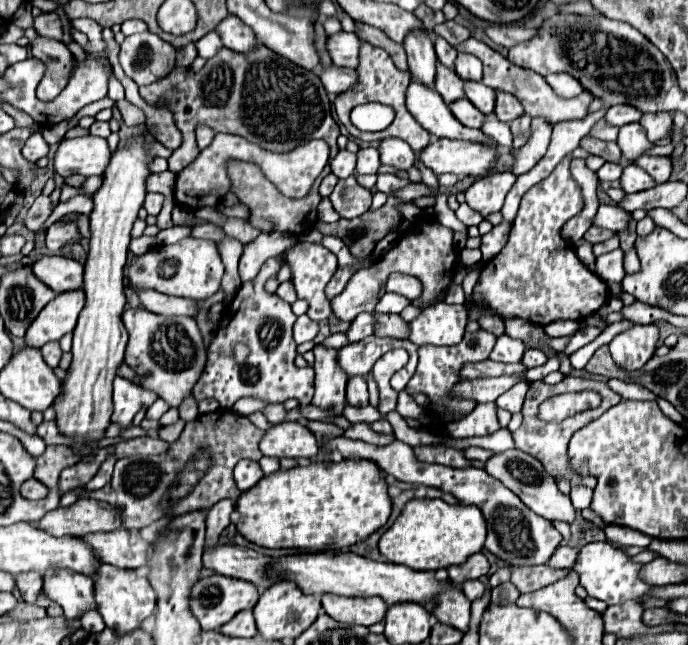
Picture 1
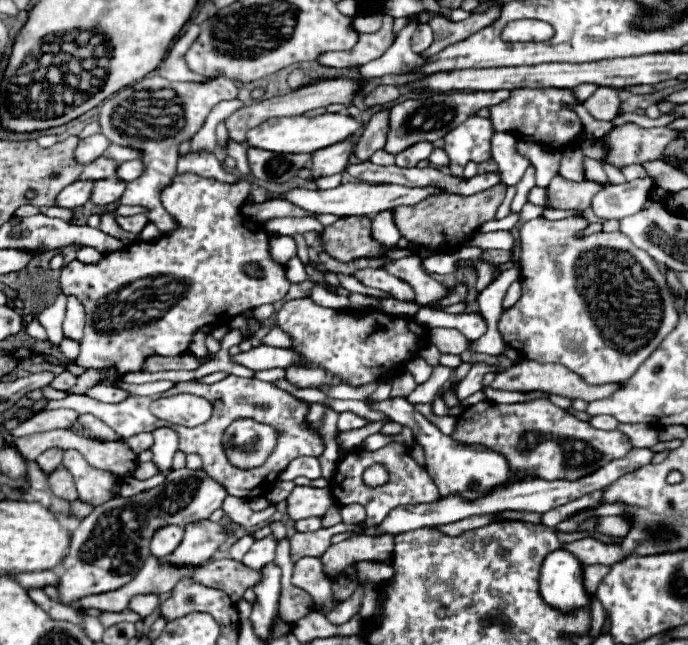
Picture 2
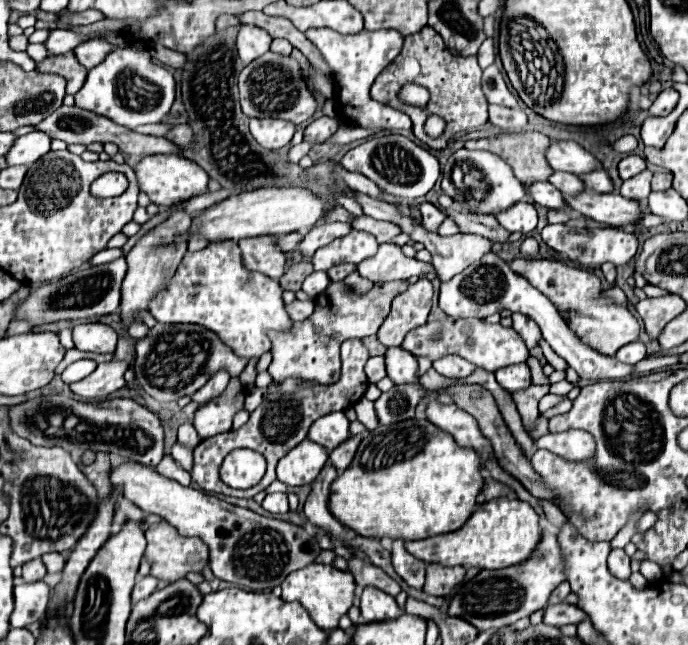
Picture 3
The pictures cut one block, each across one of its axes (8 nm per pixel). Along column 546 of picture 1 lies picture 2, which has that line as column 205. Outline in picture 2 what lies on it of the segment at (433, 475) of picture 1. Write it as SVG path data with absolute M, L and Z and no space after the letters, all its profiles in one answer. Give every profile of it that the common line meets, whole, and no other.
M200 520L196 524L188 524L184 528L184 538L180 542L180 546L166 558L160 558L160 560L166 560L166 562L172 562L172 564L204 564L208 562L214 552L218 552L218 546L224 542L224 528L216 522L210 522L210 520Z

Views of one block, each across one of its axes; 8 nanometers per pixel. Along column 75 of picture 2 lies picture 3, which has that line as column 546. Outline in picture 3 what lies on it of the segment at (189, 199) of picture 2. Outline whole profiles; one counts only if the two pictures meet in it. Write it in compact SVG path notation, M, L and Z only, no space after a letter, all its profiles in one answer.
M518 258L510 262L510 268L524 276L532 286L536 286L542 294L546 294L558 310L568 310L570 312L570 322L568 326L572 332L584 342L596 348L598 352L604 352L606 356L614 356L622 346L636 342L640 338L640 324L638 320L622 306L608 302L602 294L602 282L598 276L570 268L566 264L554 262L554 260L528 260L528 258Z

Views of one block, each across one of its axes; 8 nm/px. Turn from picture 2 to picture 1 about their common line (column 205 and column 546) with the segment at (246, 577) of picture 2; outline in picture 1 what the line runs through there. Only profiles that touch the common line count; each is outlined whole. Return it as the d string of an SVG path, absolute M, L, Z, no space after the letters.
M546 564L542 566L532 566L532 568L512 568L510 572L510 582L522 592L536 592L536 588L544 588L560 578L564 578L568 570L554 570L548 568Z

